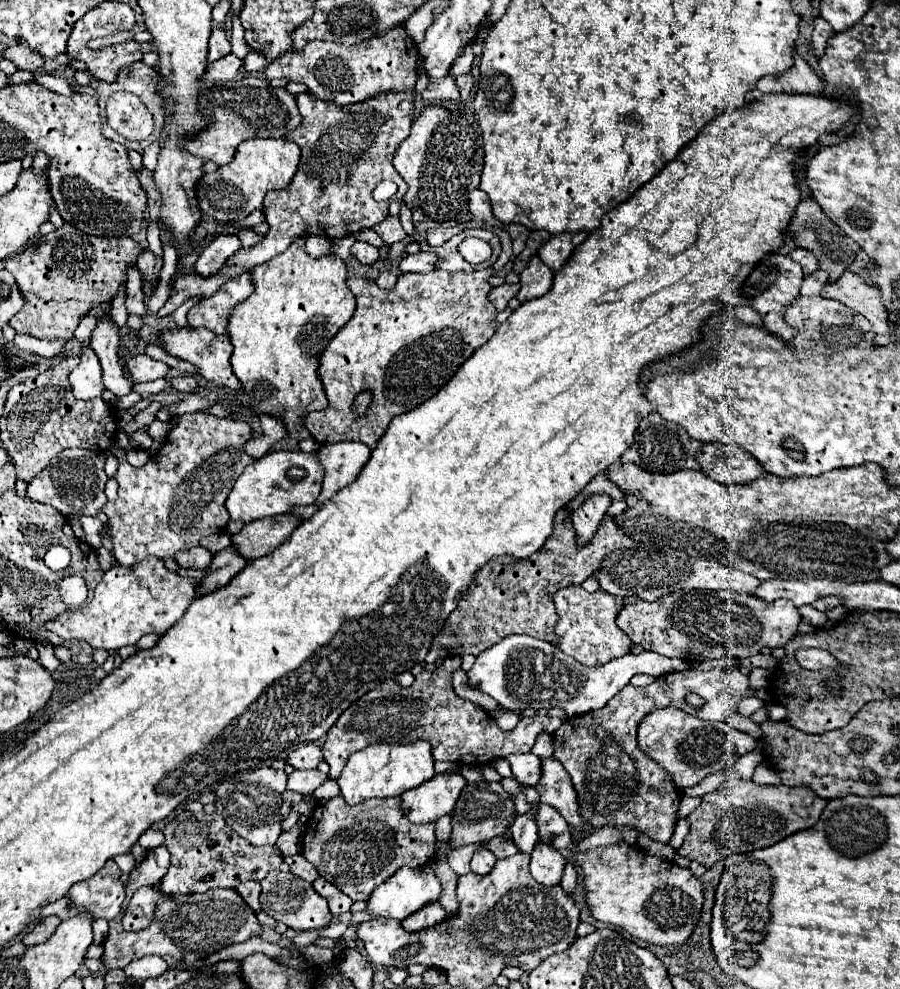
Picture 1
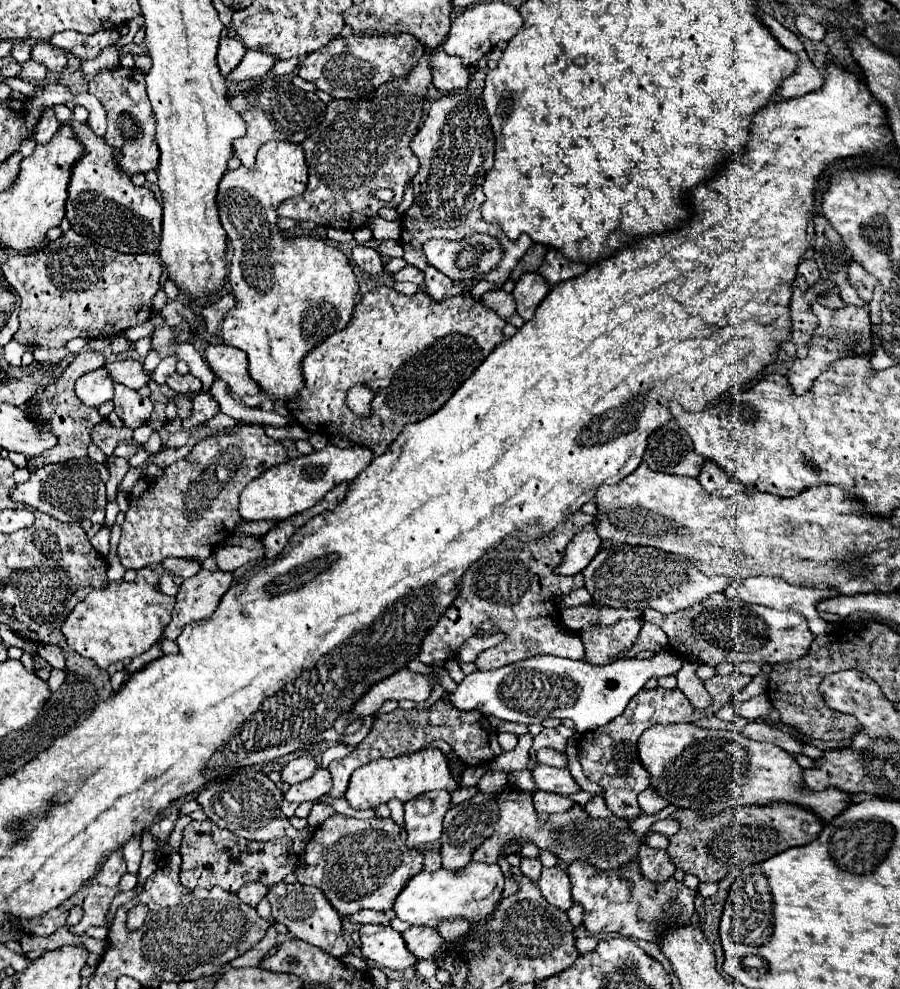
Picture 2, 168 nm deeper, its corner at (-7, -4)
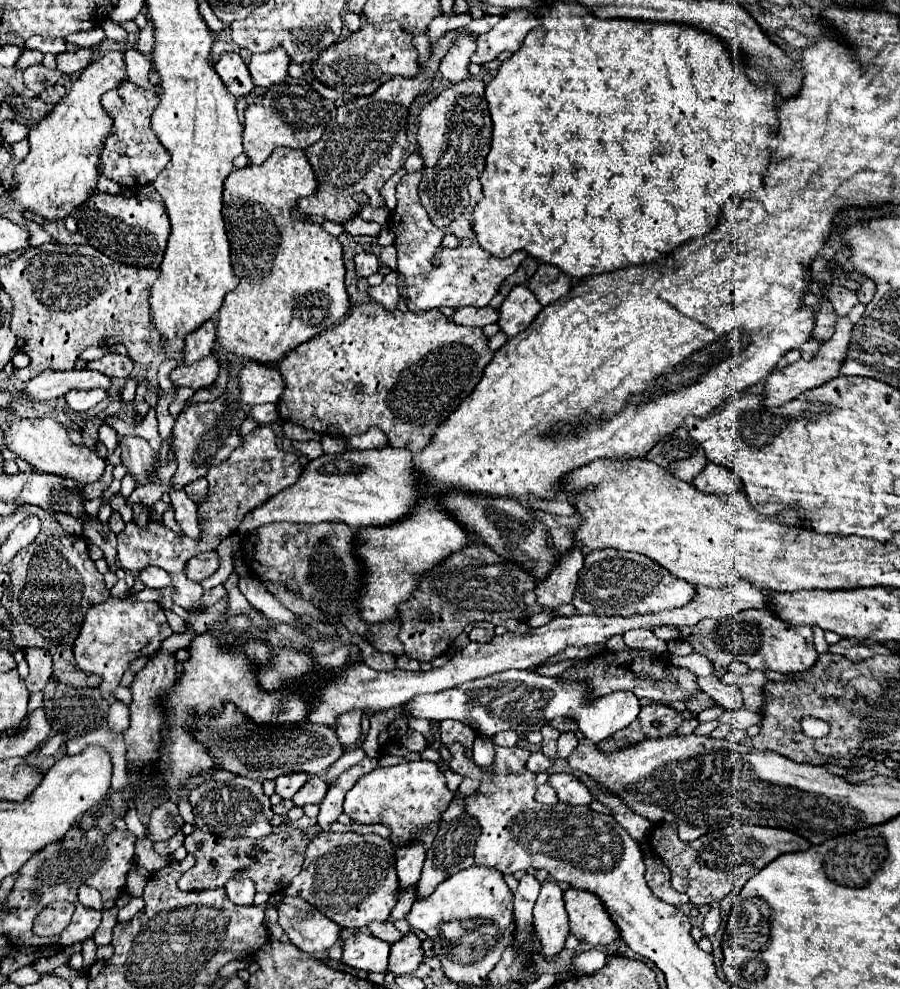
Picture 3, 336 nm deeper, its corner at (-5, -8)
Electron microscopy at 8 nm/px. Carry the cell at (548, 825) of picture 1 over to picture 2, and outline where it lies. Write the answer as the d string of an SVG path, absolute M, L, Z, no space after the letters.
M534 792L534 808L536 812L546 812L546 814L562 814L574 806L574 802L566 796L556 796L556 794L546 794L546 792Z

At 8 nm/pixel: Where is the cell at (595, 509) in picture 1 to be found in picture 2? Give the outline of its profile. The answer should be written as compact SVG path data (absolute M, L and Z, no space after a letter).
M590 522L572 538L566 548L564 564L560 564L556 572L560 572L562 576L578 574L592 562L596 552L600 552L600 536L596 532L596 522Z

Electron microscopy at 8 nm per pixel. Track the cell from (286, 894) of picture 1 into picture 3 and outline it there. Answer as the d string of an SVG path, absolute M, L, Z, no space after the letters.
M286 896L278 908L278 916L290 942L318 960L328 958L328 948L340 938L340 926L322 916L316 908L310 908L304 900Z

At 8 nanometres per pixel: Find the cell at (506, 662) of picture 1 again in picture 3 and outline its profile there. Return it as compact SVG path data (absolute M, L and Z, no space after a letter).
M508 670L488 678L478 678L474 682L466 682L458 688L442 690L436 694L418 694L408 704L402 706L398 718L394 718L388 726L388 734L392 740L400 740L408 730L408 718L426 718L426 720L458 720L468 724L480 734L494 736L502 730L514 732L532 732L540 730L544 724L558 716L574 718L582 730L582 734L594 744L614 736L618 730L626 728L636 720L640 712L638 698L632 692L612 692L610 696L592 700L590 688L582 682L562 684L556 678L546 678L530 670Z

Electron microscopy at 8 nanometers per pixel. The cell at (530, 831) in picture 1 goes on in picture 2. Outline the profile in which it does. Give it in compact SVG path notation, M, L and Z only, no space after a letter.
M522 858L520 870L524 872L524 876L532 878L534 882L540 878L540 870L542 870L542 862L538 858Z

